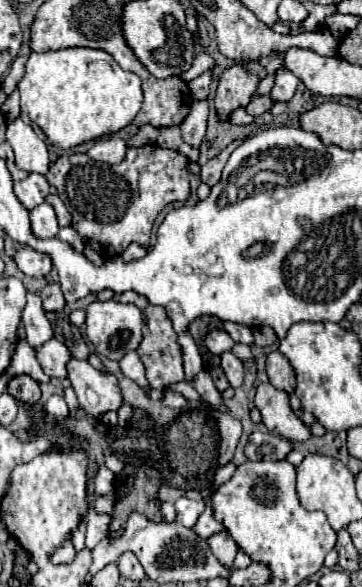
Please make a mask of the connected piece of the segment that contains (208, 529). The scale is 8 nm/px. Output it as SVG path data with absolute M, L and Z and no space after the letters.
M207 500L207 510L205 510L205 514L201 514L201 518L197 520L197 524L195 524L193 530L195 530L197 536L201 536L201 538L209 538L209 536L213 536L215 532L221 532L221 530L223 530L223 526L213 518L213 510L211 510L211 506L209 506L209 500Z

